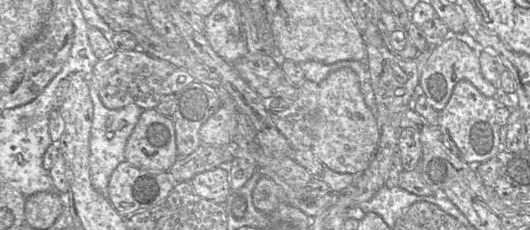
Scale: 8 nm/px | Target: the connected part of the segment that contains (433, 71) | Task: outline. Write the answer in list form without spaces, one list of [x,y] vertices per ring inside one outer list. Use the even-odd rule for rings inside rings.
[[[446,38],[441,43],[431,46],[430,56],[419,75],[419,88],[424,92],[430,105],[439,112],[443,110],[460,80],[468,80],[486,97],[495,96],[495,85],[486,80],[481,73],[479,52],[459,38]]]

